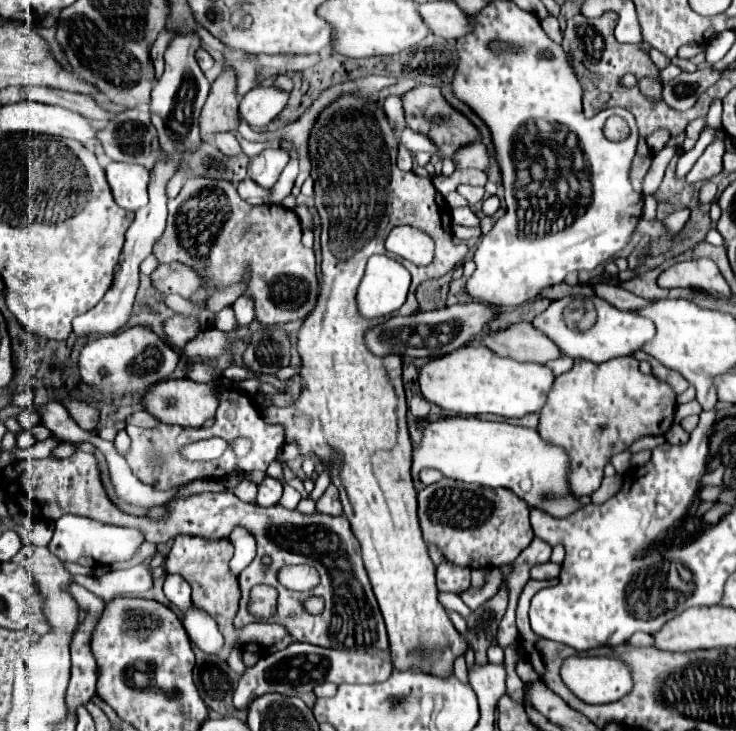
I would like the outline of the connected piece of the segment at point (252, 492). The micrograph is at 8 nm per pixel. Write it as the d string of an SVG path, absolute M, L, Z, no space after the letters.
M242 480L236 488L234 488L234 494L244 500L244 502L254 502L256 498L256 484L250 482L250 480Z

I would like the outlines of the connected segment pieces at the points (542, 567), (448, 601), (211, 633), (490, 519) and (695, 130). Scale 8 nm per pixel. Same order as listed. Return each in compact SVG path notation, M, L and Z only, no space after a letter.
M546 562L546 564L538 564L530 568L532 580L550 580L550 578L556 578L558 574L560 574L560 566L554 562Z
M440 592L440 594L438 594L438 600L442 602L442 606L444 606L446 610L454 610L454 612L458 612L458 614L464 616L464 618L468 618L468 616L472 614L472 610L470 610L470 608L462 602L462 598L456 596L456 594Z
M192 608L184 614L184 628L190 634L192 642L204 650L206 654L220 654L224 646L224 638L216 626L216 622L202 610Z
M442 478L440 482L430 484L418 492L418 518L420 518L420 528L424 532L424 540L436 544L450 562L468 568L490 568L490 566L502 566L514 562L518 554L532 542L534 536L528 514L530 514L528 504L506 488L494 490L478 484L466 484L466 482Z
M698 118L698 120L690 122L690 124L686 126L686 140L684 140L684 144L682 144L682 150L690 150L690 148L694 146L694 142L698 140L698 134L700 134L704 128L706 128L706 118Z

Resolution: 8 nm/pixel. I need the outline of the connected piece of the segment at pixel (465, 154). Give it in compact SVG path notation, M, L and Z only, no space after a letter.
M474 142L466 148L460 148L454 156L456 168L478 168L486 170L490 166L490 154L482 142Z

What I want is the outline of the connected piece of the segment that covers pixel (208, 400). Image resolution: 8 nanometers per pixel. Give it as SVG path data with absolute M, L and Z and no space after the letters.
M189 378L163 380L162 384L156 384L152 390L148 390L142 396L142 406L146 412L150 412L154 418L166 424L178 424L184 428L202 428L208 420L216 416L218 400L214 396L216 384L196 384Z

